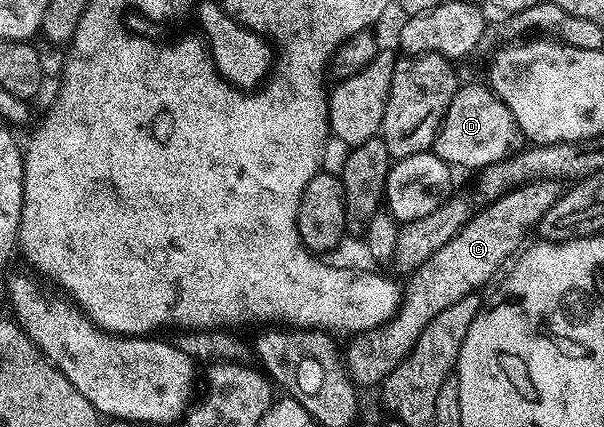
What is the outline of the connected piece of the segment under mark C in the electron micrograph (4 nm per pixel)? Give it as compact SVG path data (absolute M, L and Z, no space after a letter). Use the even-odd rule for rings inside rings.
M560 180L532 181L488 202L482 213L474 212L464 227L450 241L443 243L443 247L439 247L427 263L413 270L408 278L409 287L404 288L403 302L397 316L386 325L352 338L353 346L349 353L347 351L347 366L356 384L361 387L380 386L389 372L409 354L411 347L415 347L423 327L427 327L439 311L451 307L451 303L459 303L459 299L467 295L481 291L500 271L501 264L505 260L508 262L526 244L525 236L536 230L543 215L547 215L550 207L561 198L562 192Z

